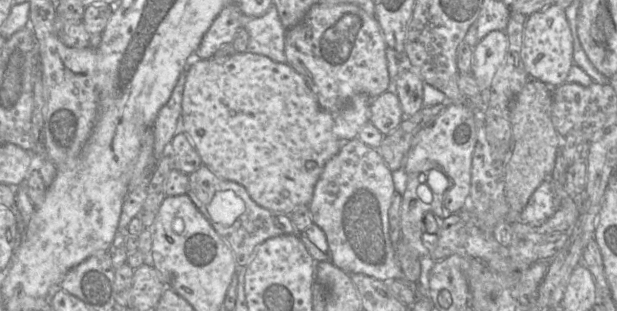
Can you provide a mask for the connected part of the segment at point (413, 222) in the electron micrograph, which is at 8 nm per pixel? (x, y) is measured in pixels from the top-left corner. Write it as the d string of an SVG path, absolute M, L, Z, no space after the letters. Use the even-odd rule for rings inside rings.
M426 173L407 175L406 190L402 195L401 230L402 240L406 241L419 257L430 256L430 248L423 244L425 215L432 212L440 227L446 212L443 207L443 195L434 193L427 184Z

